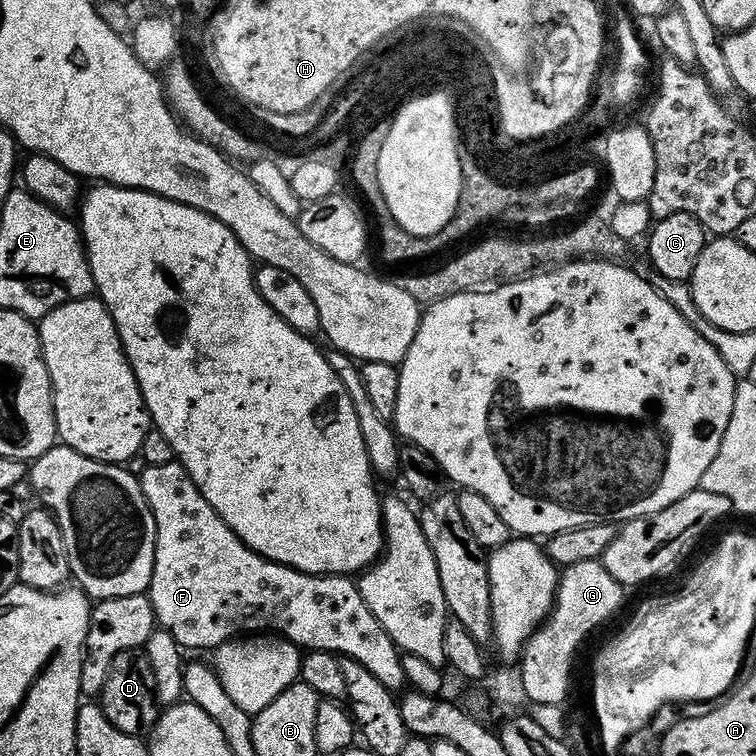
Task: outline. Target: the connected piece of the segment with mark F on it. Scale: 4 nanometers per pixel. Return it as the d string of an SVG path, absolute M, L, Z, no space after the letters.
M175 459L162 466L144 464L138 472L140 489L154 514L156 545L154 546L154 570L146 593L156 615L157 625L165 628L181 646L181 649L208 648L215 650L220 644L239 637L241 634L275 634L283 636L301 650L313 652L326 650L341 658L362 662L382 686L394 694L405 691L404 664L402 653L395 642L382 630L382 622L374 618L370 606L362 598L355 579L347 575L315 576L309 572L299 572L285 564L279 564L258 555L246 546L218 518L214 506L202 498L198 486L186 474L186 470Z

